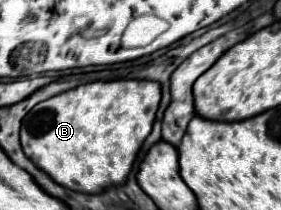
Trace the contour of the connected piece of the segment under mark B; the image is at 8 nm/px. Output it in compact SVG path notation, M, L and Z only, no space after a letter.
M94 81L38 103L22 121L20 143L26 157L58 185L80 189L78 193L102 193L106 187L122 185L132 163L152 131L160 105L156 81Z

